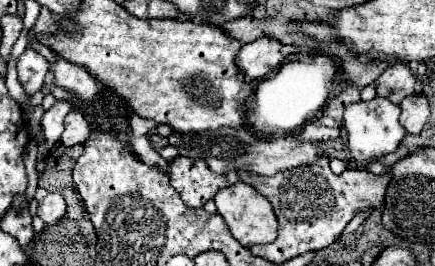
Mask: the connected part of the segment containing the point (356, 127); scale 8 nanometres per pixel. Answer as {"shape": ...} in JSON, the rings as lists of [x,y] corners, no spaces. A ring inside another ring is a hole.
{"shape":[[[375,97],[373,101],[367,101],[367,103],[359,101],[355,105],[345,107],[343,127],[347,129],[349,153],[359,169],[367,169],[367,165],[373,163],[375,159],[383,157],[387,153],[393,153],[405,137],[405,129],[399,123],[399,105],[395,105],[383,97]]]}

